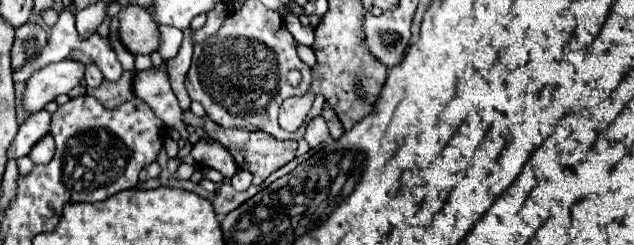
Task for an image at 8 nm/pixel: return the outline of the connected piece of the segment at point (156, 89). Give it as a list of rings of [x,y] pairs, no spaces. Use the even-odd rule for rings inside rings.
[[[162,66],[160,70],[144,70],[144,72],[136,72],[134,80],[132,80],[132,92],[136,98],[144,100],[146,104],[150,104],[150,108],[154,108],[154,114],[168,126],[178,130],[180,138],[186,142],[183,148],[179,150],[178,158],[188,155],[193,147],[188,140],[188,130],[182,124],[182,110],[178,106],[178,100],[170,88],[168,82],[168,74],[166,74],[166,66]]]

